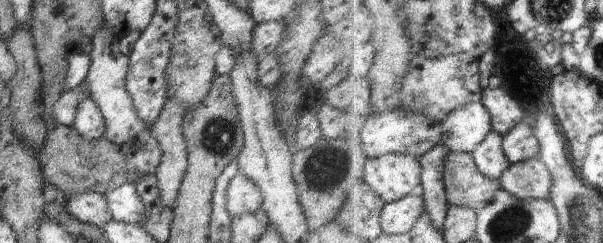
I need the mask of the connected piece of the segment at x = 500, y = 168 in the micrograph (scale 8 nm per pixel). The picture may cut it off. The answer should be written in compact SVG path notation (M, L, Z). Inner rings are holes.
M495 130L491 131L483 140L482 146L473 154L475 160L487 176L501 180L510 170L512 162L504 148L505 136Z

